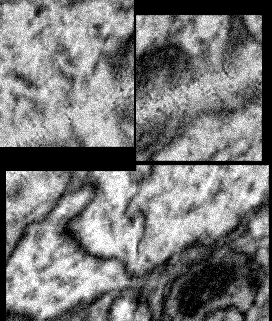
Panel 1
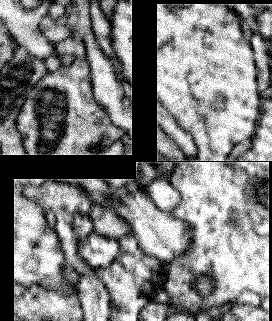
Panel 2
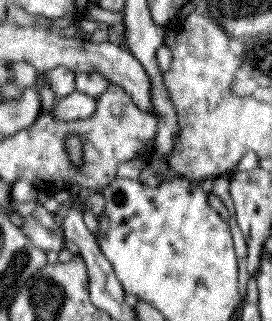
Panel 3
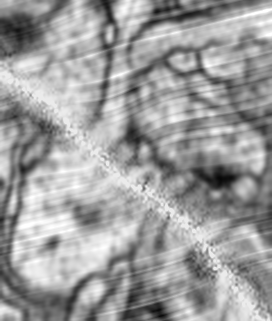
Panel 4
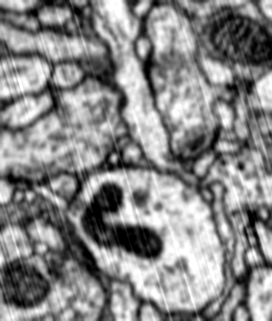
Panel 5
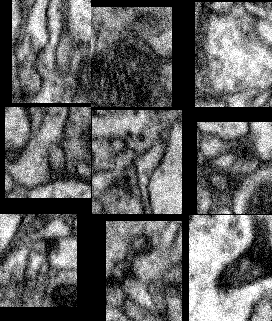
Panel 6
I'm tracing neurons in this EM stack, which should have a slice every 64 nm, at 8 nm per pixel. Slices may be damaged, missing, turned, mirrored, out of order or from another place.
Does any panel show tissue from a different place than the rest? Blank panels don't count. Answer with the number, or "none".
1

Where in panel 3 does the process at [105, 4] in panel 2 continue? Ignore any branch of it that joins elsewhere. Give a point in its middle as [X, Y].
[96, 203]

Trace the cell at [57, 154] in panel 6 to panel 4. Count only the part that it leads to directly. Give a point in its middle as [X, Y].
[123, 154]

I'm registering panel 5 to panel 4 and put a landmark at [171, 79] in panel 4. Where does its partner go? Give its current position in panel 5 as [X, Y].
[83, 94]

